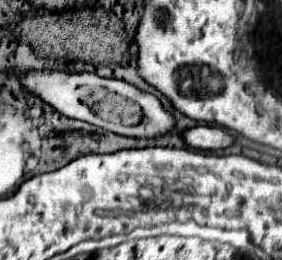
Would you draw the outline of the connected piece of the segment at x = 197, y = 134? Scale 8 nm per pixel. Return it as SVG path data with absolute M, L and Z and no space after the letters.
M196 126L196 128L184 130L182 136L188 146L200 148L200 150L220 150L236 142L228 132L214 126Z

